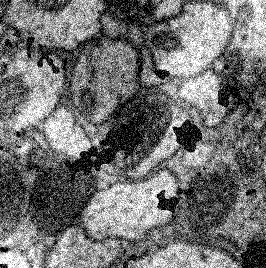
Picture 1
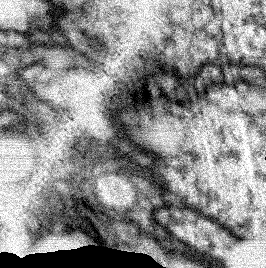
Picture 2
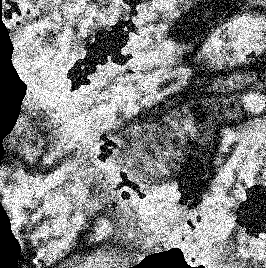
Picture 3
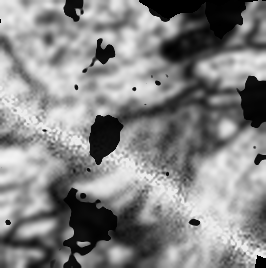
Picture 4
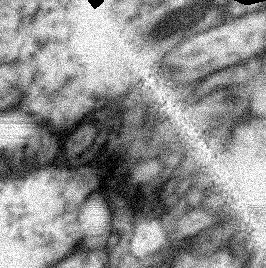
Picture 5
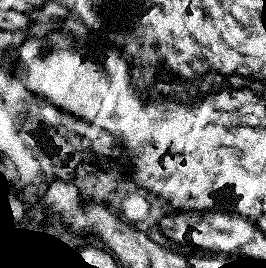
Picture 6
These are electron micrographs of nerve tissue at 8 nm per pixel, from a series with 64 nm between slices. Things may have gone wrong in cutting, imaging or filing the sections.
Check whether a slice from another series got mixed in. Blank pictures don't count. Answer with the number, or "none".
1

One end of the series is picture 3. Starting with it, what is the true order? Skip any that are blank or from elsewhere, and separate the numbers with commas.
3, 4, 5, 2, 6

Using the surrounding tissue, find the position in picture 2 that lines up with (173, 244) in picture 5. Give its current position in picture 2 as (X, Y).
(84, 206)

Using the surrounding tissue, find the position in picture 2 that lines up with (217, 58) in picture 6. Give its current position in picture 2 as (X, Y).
(211, 44)

